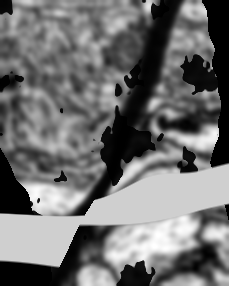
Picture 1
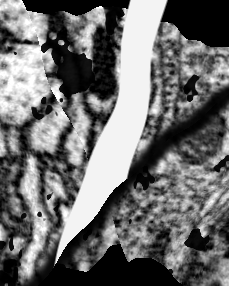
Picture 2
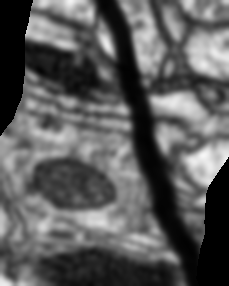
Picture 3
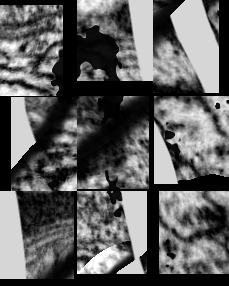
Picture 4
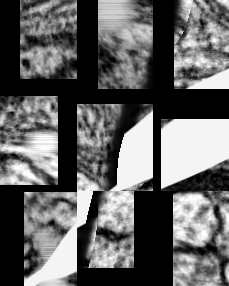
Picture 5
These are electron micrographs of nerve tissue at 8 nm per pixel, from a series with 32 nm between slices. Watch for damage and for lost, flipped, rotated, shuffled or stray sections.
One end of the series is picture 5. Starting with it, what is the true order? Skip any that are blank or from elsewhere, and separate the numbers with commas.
5, 3, 2, 1, 4

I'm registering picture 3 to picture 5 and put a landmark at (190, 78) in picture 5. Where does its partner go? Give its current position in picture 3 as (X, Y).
(52, 117)

